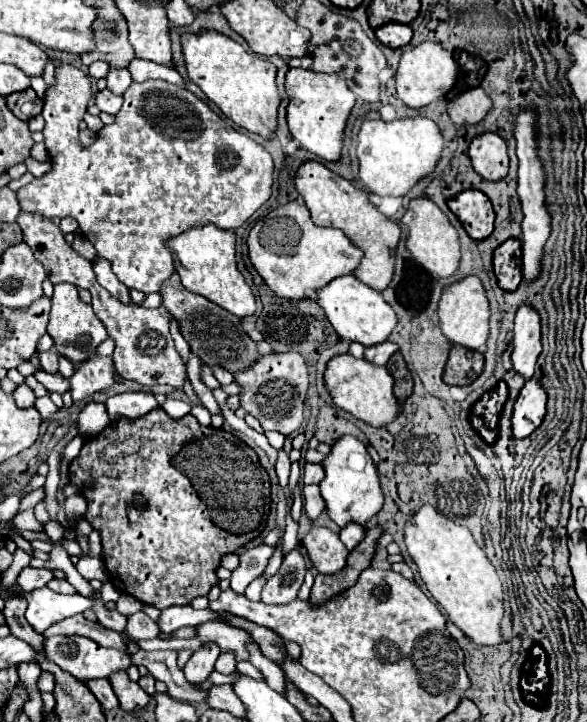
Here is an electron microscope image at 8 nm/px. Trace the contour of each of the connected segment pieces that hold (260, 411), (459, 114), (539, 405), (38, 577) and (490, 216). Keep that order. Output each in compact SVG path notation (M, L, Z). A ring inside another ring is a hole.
M296 351L262 355L244 371L234 373L234 383L240 385L240 407L254 415L264 431L278 431L288 435L304 421L304 399L308 391L308 365Z
M476 87L456 97L452 107L448 107L448 115L456 125L474 125L484 119L490 107L492 101L486 97L486 93L480 87Z
M536 379L524 383L510 417L510 429L514 439L528 437L544 419L546 413L546 393Z
M24 567L18 575L18 585L24 593L30 593L36 587L44 587L50 579L52 579L52 571L50 569L36 569L36 567Z
M466 189L464 193L452 197L448 201L448 207L460 219L462 227L472 239L480 241L490 237L494 223L494 209L484 193L476 189Z

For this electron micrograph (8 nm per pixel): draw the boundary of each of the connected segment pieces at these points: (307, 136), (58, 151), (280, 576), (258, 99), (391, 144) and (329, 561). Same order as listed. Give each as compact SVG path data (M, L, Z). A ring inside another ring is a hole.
M288 69L284 87L290 97L290 103L286 107L286 121L292 137L310 153L326 161L338 161L342 149L342 131L350 115L350 109L354 107L356 101L356 95L348 89L346 79L340 73L314 73L312 69Z
M60 63L54 73L54 83L46 89L42 109L46 121L42 133L52 169L18 189L16 197L24 213L40 213L48 219L76 219L80 231L96 247L98 255L112 263L116 277L126 287L152 293L174 273L172 255L164 247L166 239L204 223L214 223L220 229L236 229L268 201L272 189L270 153L246 133L220 119L188 89L160 79L132 83L124 93L124 105L116 113L114 123L104 125L104 129L96 133L96 139L90 145L92 149L82 147L78 141L78 123L90 97L90 77L72 63ZM132 161L136 161L136 177L124 177L124 173L128 173L128 163Z
M290 551L282 567L274 577L268 579L268 583L262 589L262 603L268 605L280 605L280 603L290 603L296 599L296 593L304 581L306 573L306 561L300 555L300 551Z
M204 29L200 35L182 33L180 43L190 81L194 81L204 95L214 101L220 111L238 127L270 139L276 129L276 111L280 103L274 83L276 67L268 59L248 53L240 43L216 29Z
M428 117L412 119L364 119L358 131L356 157L360 163L362 185L378 197L402 197L414 183L432 173L442 151L442 135L438 125Z
M314 525L304 537L302 545L306 547L312 565L322 575L334 575L346 565L348 549L340 541L340 537L326 527Z

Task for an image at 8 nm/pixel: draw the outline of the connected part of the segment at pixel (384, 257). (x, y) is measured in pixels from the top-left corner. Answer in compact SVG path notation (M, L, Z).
M304 161L294 175L294 185L296 185L296 191L300 193L300 197L304 199L308 211L312 213L312 221L316 225L336 227L336 229L344 231L344 235L352 241L352 245L356 245L364 253L360 265L354 269L354 275L364 285L368 285L376 291L386 289L392 279L392 273L394 273L392 253L398 245L400 227L394 221L390 221L388 217L384 217L368 201L368 195L362 193L354 183L350 183L348 179L330 171L328 167L324 167L318 161Z

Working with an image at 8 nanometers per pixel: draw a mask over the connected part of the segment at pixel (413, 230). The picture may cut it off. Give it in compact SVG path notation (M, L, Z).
M428 197L412 199L402 217L402 225L408 227L408 237L406 237L408 251L424 269L428 269L428 273L432 273L432 277L450 277L458 269L460 261L458 233L434 201L430 201Z

